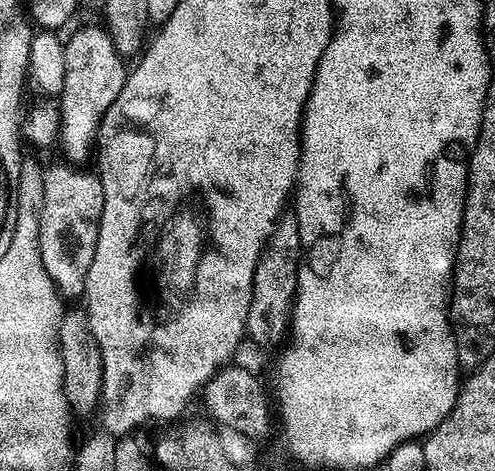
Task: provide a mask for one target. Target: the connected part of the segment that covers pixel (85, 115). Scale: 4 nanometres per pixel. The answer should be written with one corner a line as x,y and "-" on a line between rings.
94,24
81,26
64,43
64,84
57,101
60,117
58,135
62,152
70,159
67,161
71,165
82,166
93,152
95,155
102,120
124,86
128,64
113,46
105,27
99,25
98,28

